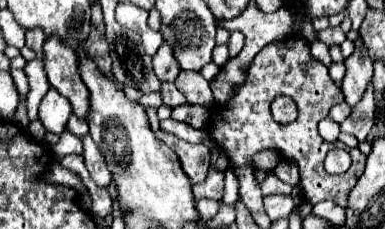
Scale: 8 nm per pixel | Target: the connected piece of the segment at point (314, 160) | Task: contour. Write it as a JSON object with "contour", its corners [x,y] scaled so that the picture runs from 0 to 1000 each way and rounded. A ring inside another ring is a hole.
{"contour":[[[756,153],[735,179],[709,179],[688,197],[652,284],[636,310],[642,345],[626,371],[605,371],[600,424],[584,459],[564,459],[548,528],[538,537],[538,581],[558,616],[558,633],[595,686],[605,729],[636,729],[657,712],[662,668],[683,651],[714,651],[730,686],[756,694],[777,729],[777,817],[792,843],[792,886],[818,895],[829,878],[865,878],[886,904],[901,886],[901,852],[917,825],[917,799],[927,799],[943,729],[948,729],[948,677],[917,668],[917,721],[886,755],[886,764],[855,764],[839,729],[844,677],[865,642],[896,642],[891,624],[849,624],[829,572],[823,537],[849,511],[855,476],[870,450],[891,441],[886,389],[865,362],[855,336],[855,310],[839,275],[823,275],[808,249],[803,179],[782,153]],[[745,415],[756,424],[777,467],[777,511],[761,537],[730,546],[704,502],[704,450],[714,424]]]}

